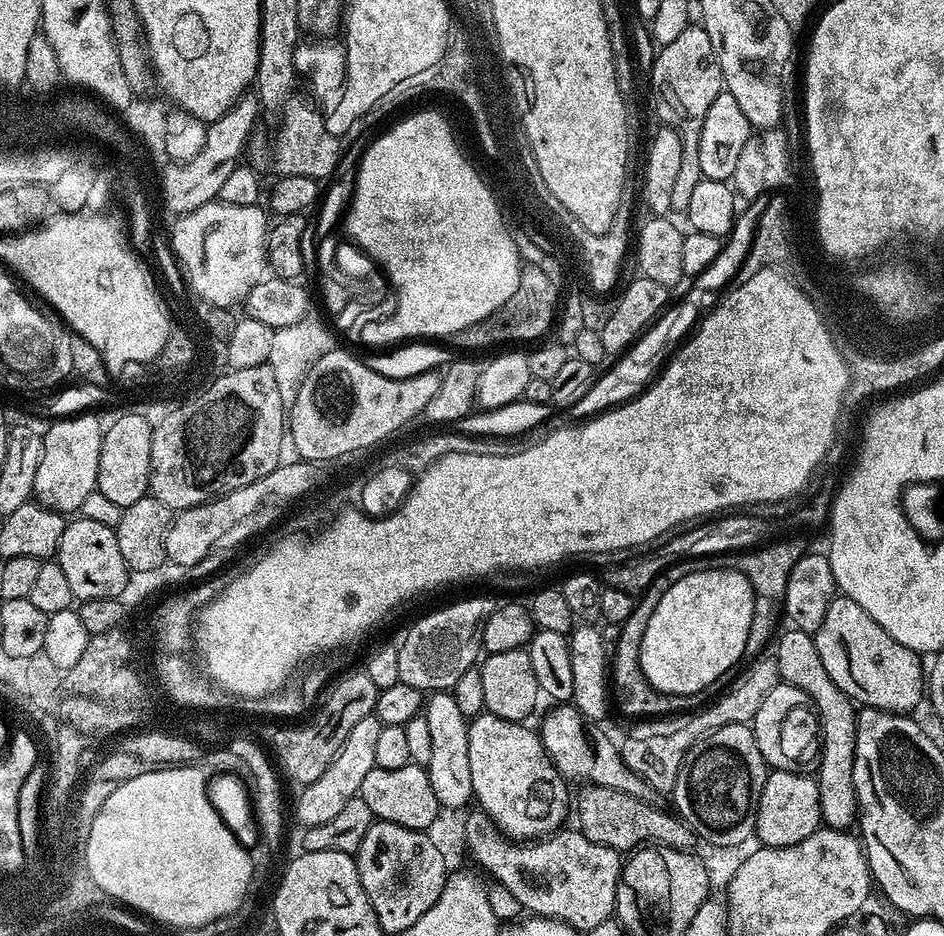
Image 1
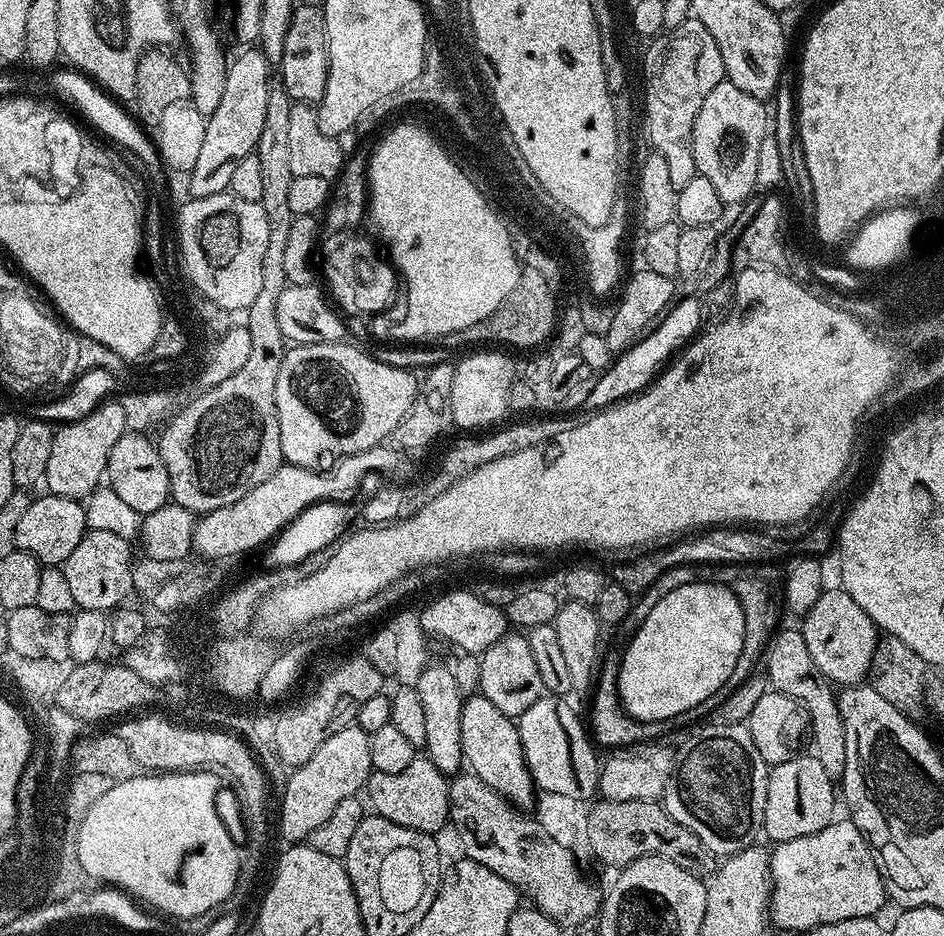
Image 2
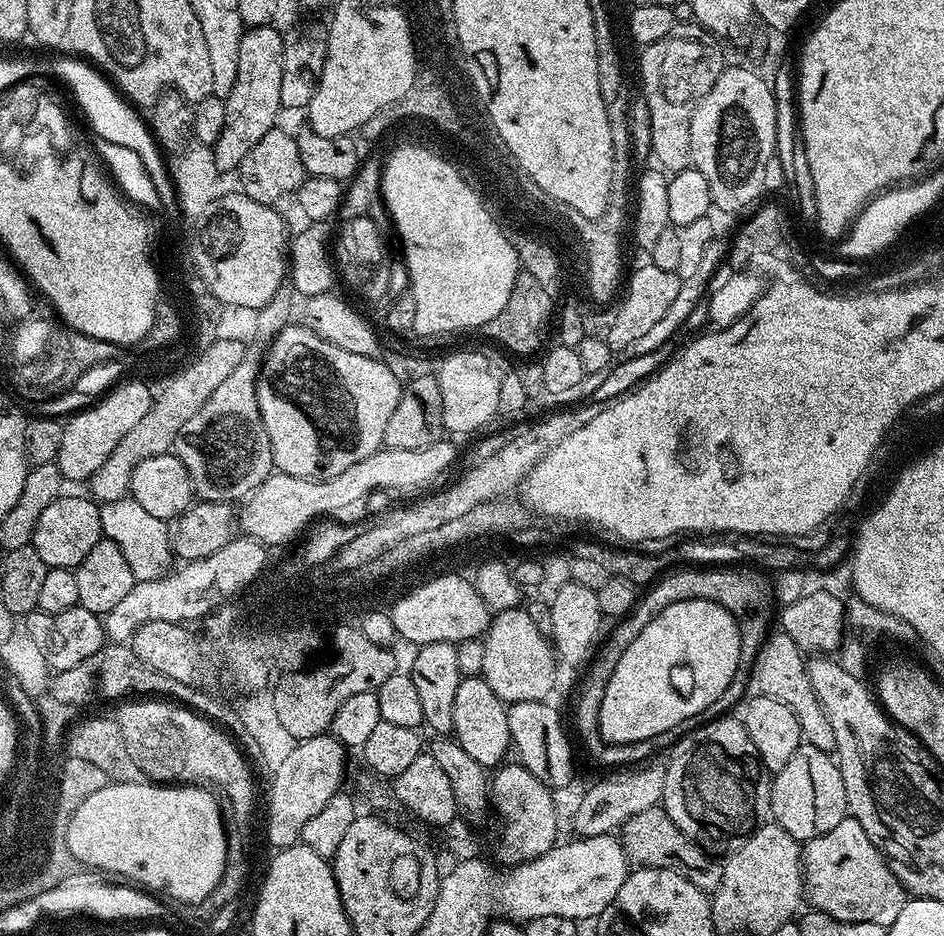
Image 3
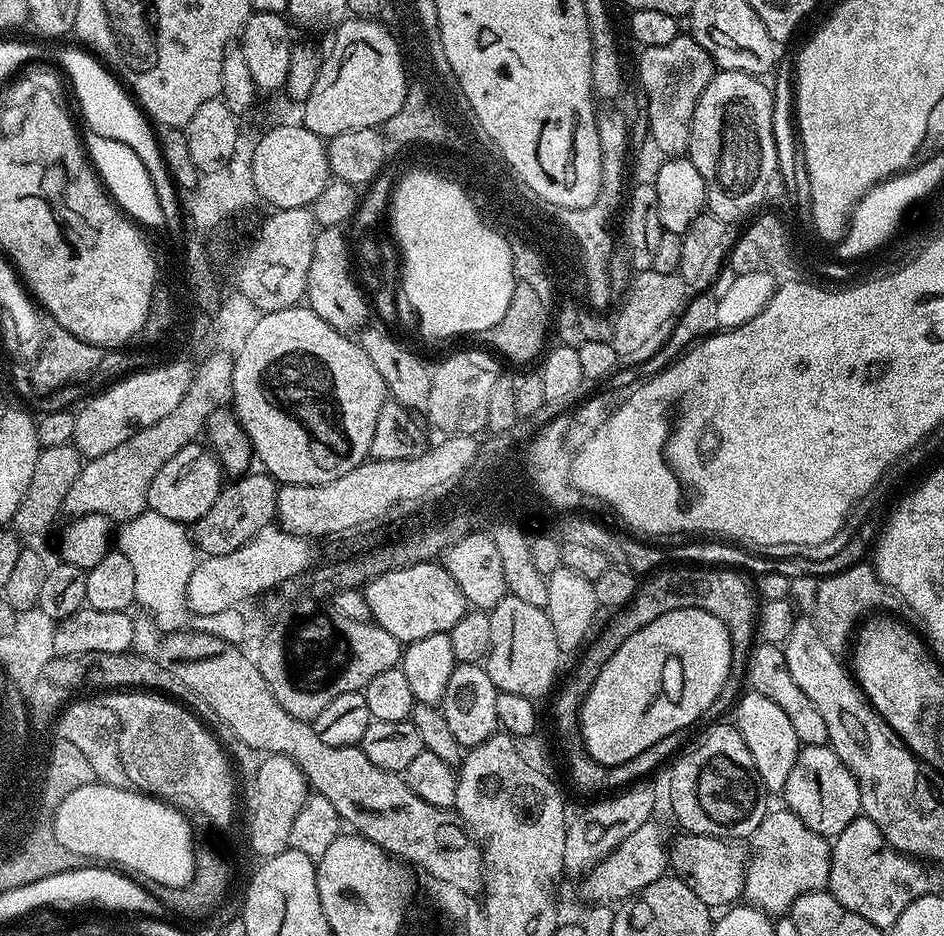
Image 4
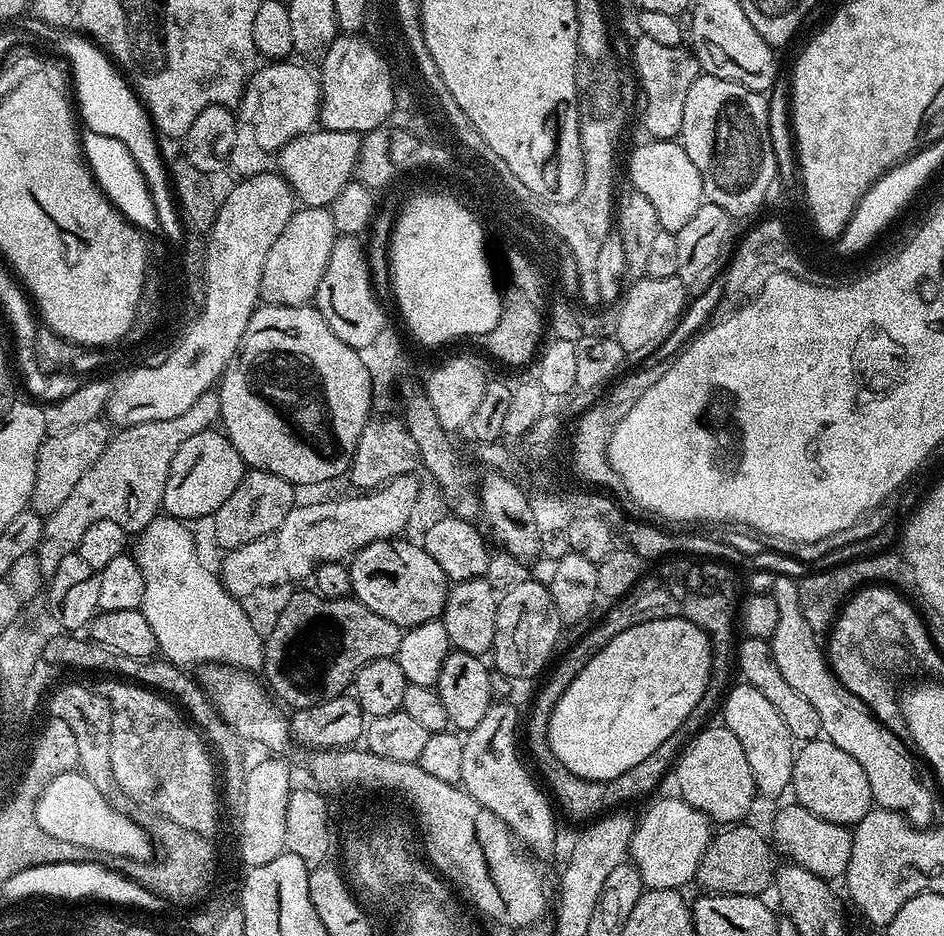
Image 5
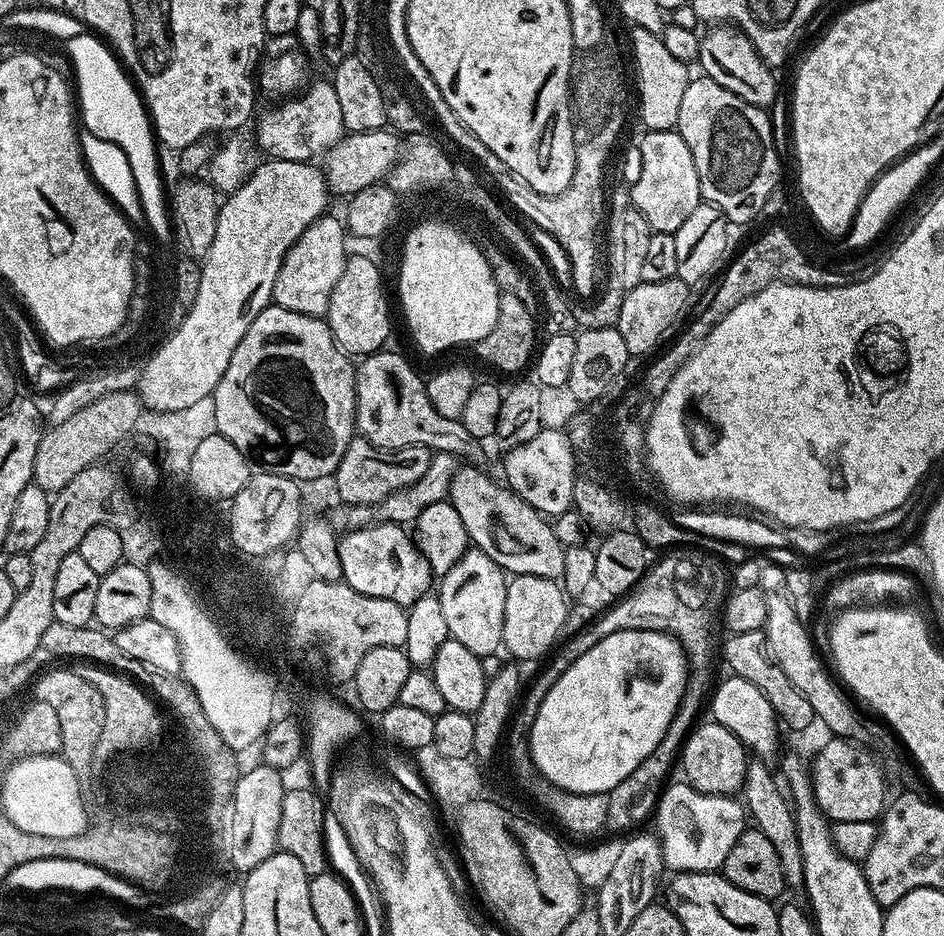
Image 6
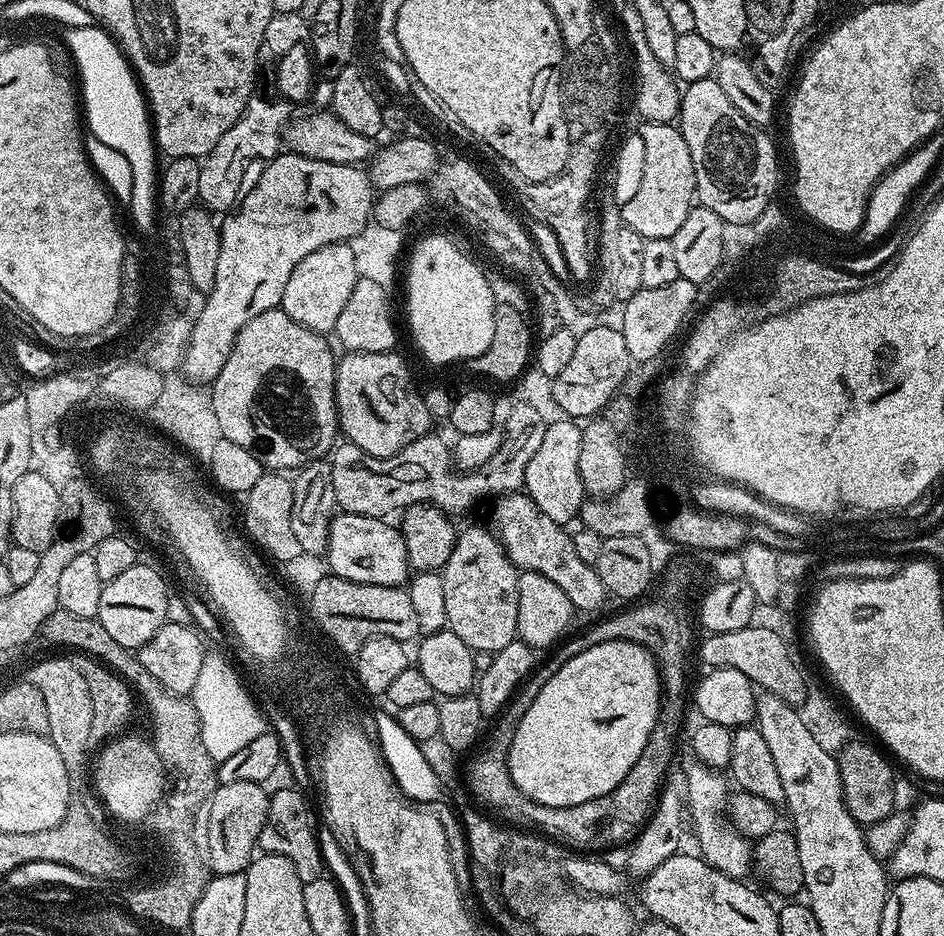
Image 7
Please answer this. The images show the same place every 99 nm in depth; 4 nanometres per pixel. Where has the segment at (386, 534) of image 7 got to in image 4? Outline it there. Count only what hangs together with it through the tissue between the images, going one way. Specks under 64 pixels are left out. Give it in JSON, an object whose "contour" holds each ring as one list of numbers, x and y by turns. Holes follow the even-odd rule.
{"contour":[[440,562,390,569,368,580,362,591,369,604,371,619,380,624,386,634,394,634,404,646,413,644,418,638,430,638,430,634,451,632,470,608,462,590]]}

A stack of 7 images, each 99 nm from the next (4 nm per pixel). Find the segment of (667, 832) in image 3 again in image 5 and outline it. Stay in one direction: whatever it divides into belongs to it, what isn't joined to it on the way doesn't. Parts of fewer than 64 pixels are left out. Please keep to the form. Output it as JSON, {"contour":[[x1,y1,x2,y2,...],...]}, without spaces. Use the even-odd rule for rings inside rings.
{"contour":[[740,822,720,831,708,843,706,854,696,871,695,883,701,884,705,893,731,896,760,896,767,888,771,889,774,884,774,848,769,837,751,828,748,822]]}

